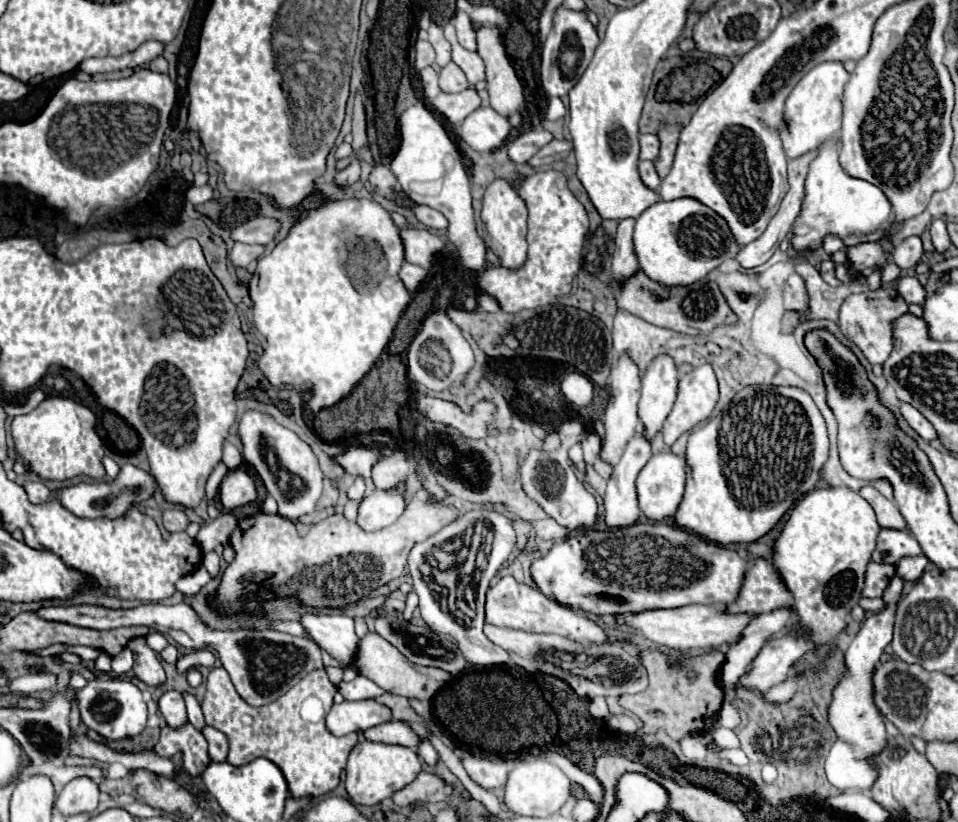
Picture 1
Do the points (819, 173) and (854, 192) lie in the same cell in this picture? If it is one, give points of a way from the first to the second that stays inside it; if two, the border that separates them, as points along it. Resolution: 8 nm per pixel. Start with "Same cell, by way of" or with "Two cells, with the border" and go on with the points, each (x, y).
Same cell, by way of (854, 198)

